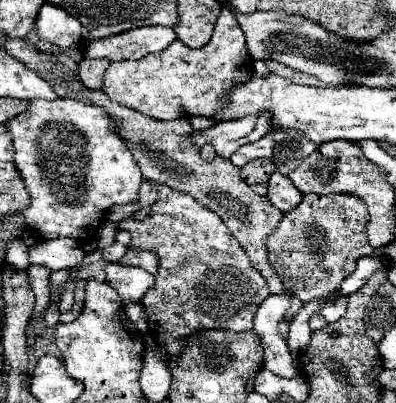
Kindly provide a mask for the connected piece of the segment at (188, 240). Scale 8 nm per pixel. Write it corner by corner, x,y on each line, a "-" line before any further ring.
155,183
159,189
159,197
151,207
151,215
143,221
125,219
119,223
119,229
127,229
131,233
131,249
151,251
159,257
159,269
155,273
155,283
147,291
147,301
143,297
143,307
147,305
147,321
149,331
155,335
159,343
169,353
179,353
183,349
183,341
187,335
199,329
229,329
229,331
251,331
253,317
263,299
269,297
269,289
261,273
249,263
245,251
239,247
237,239
229,233
227,225
213,211
205,209
201,203
183,195
179,191
169,189
167,185

